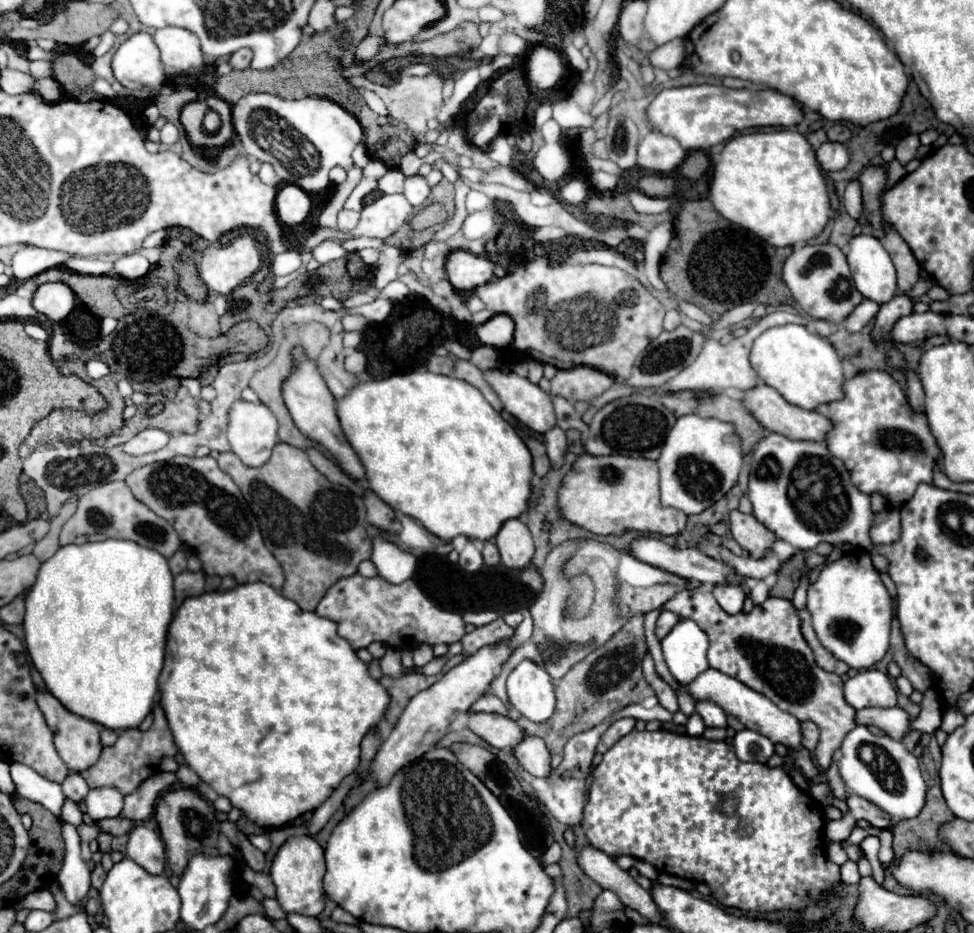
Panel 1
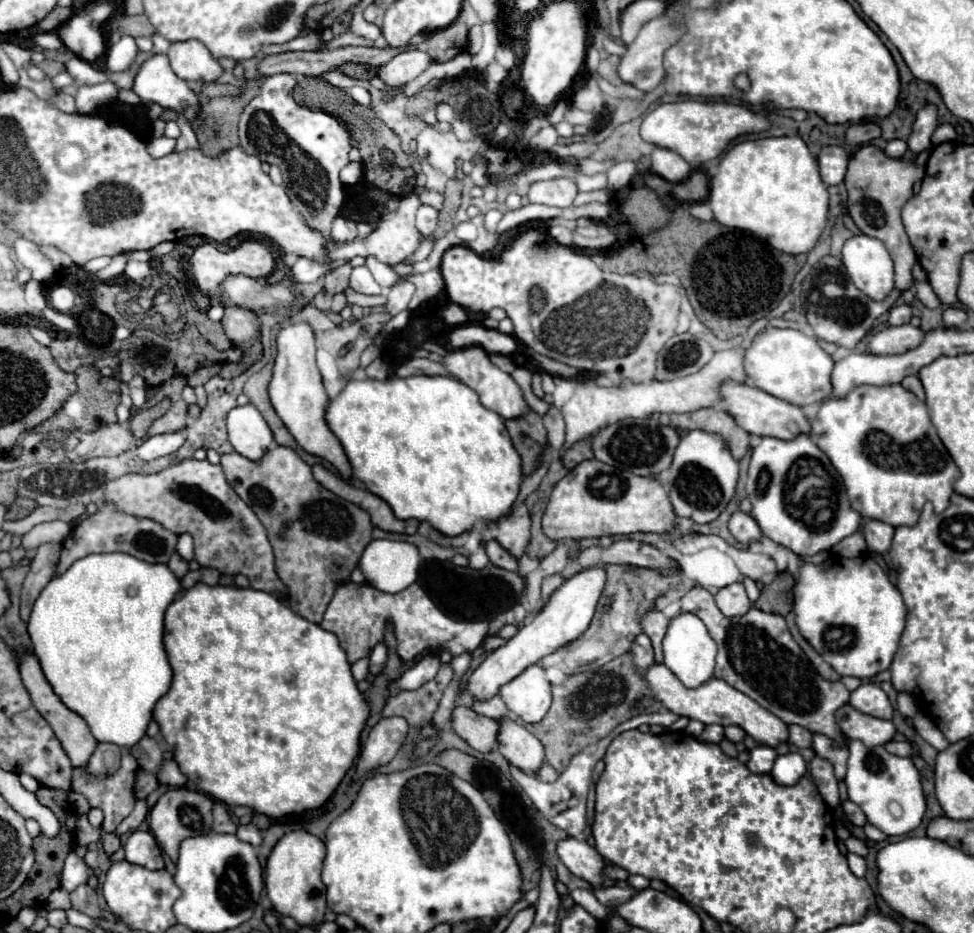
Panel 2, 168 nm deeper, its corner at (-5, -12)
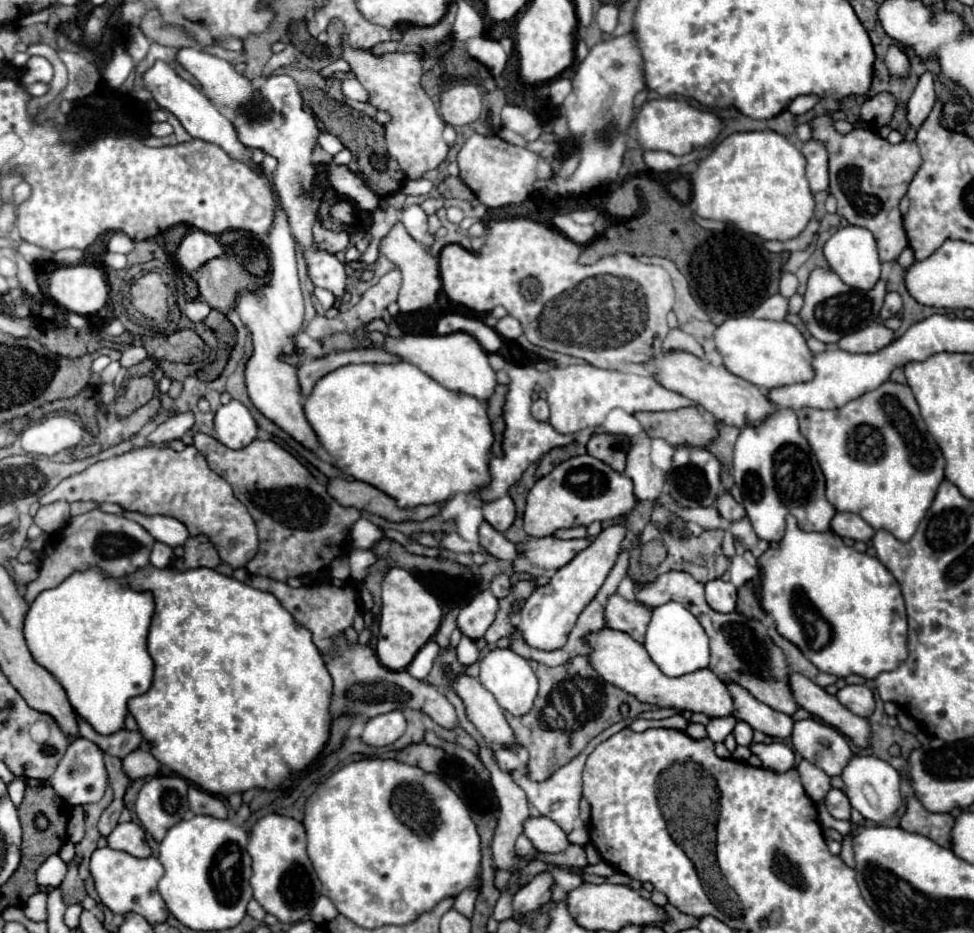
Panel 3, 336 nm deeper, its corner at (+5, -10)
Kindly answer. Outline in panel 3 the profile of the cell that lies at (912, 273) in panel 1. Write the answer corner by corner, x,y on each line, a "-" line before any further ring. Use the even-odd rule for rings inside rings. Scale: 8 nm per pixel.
827,115
815,117
811,121
811,127
813,139
823,141
827,145
827,151
831,153
829,191
837,199
837,213
845,217
851,225
869,229
873,233
883,263
897,261
901,251
909,245
901,225
899,201
907,193
907,187
921,165
917,143
901,141
897,145
891,145
871,129
853,129
847,135
839,135

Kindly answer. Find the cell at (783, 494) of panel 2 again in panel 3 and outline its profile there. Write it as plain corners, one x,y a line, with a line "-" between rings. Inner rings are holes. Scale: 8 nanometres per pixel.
779,409
775,417
767,417
763,425
745,427
741,431
735,443
735,453
733,453
733,479
735,479
735,485
741,489
743,507
759,539
769,543
779,543
785,533
785,515
789,513
799,521
799,529
803,531
817,531
817,533
831,531
831,519
835,517
837,511
825,497
823,471
819,469
819,463
815,455
811,453
807,439
799,433
797,417
791,409

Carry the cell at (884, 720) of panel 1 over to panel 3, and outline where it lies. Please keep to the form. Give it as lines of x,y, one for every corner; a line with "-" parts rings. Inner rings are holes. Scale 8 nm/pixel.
799,673
791,675
791,689
795,693
795,701
811,715
835,727
839,733
849,737
857,747
861,749
869,747
869,739
871,739
869,721
843,707
835,695
825,693
825,689
821,689
819,685
815,685
813,681
809,681

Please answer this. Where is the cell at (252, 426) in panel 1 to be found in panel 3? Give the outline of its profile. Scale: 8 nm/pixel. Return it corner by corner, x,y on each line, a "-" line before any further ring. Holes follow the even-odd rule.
231,399
215,411
215,438
229,449
247,447
257,439
257,431
255,419
241,401

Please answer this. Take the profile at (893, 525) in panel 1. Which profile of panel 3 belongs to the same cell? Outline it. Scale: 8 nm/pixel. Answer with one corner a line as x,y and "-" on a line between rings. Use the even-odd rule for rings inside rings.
837,513
831,521
831,529
839,537
849,537
853,541
869,541
875,535
875,529
855,513

